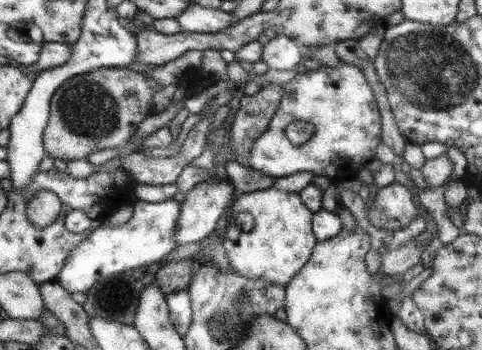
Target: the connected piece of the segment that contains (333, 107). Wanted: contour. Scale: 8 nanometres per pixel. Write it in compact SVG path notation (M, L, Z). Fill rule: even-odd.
M340 62L337 66L320 66L315 70L307 70L303 74L296 74L290 81L285 84L282 84L283 94L282 97L279 97L279 102L277 108L273 111L272 117L268 122L267 128L255 139L251 145L249 151L249 162L251 169L258 171L260 174L268 177L286 177L288 175L300 174L300 172L312 172L314 176L326 177L330 183L337 183L338 181L343 181L352 177L352 173L358 170L358 167L363 167L365 164L372 160L372 155L374 155L374 149L376 145L380 143L380 117L376 104L374 102L374 96L372 96L372 91L364 76L362 75L362 70L356 68L355 66L345 64ZM293 121L305 121L312 125L312 135L308 138L308 141L301 143L300 145L292 145L288 138L285 136L285 128L287 125L290 125Z

